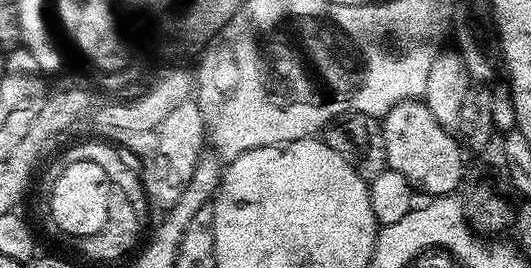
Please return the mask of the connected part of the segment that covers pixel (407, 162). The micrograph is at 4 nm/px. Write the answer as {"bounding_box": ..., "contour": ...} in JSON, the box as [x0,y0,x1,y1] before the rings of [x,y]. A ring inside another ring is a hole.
{"bounding_box":[382,99,466,198],"contour":[[[423,99],[398,102],[398,106],[385,114],[382,123],[388,167],[398,170],[398,174],[402,174],[417,193],[425,192],[428,198],[450,196],[461,187],[466,171],[461,141],[456,141],[453,133],[430,114]]]}

